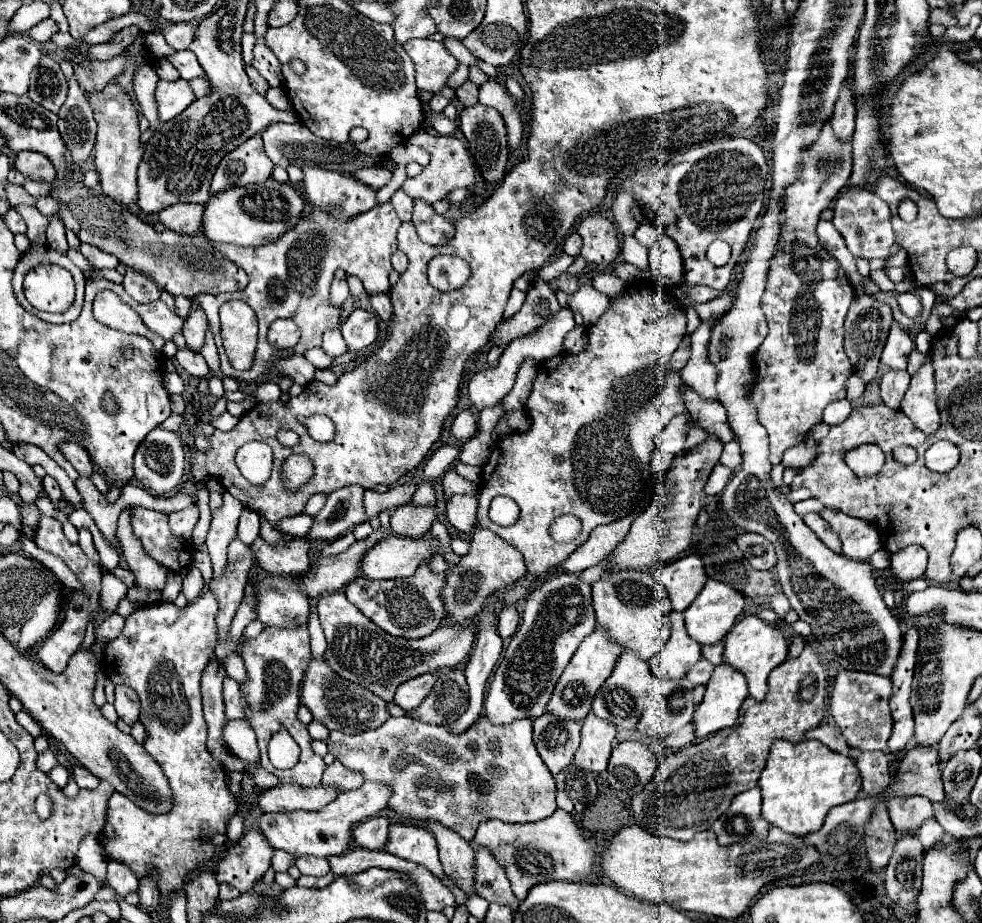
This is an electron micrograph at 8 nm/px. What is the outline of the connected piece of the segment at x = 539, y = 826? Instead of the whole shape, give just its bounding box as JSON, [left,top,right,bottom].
[476,809,600,901]

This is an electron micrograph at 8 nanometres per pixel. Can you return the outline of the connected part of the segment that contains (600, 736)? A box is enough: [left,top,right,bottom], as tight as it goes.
[574,713,616,775]

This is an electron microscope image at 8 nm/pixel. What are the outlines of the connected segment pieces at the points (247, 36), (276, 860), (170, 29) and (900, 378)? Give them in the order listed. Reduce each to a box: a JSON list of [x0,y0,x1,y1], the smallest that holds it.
[[241,33,255,65],[272,851,294,871],[160,21,198,49],[880,371,910,409]]

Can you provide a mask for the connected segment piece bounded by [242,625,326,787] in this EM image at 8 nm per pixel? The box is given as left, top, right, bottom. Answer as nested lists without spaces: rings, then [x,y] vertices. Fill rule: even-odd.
[[[308,625],[298,627],[264,627],[264,631],[256,639],[248,639],[242,645],[242,659],[248,671],[248,683],[242,685],[242,693],[246,695],[250,713],[248,721],[258,735],[260,747],[260,765],[274,773],[282,783],[296,783],[304,787],[316,787],[322,783],[322,773],[326,763],[320,755],[310,749],[310,735],[306,725],[302,725],[296,717],[298,711],[298,691],[304,677],[306,663],[310,659],[310,633]],[[280,729],[288,729],[294,741],[300,745],[300,761],[290,771],[276,769],[268,759],[268,741]]]

